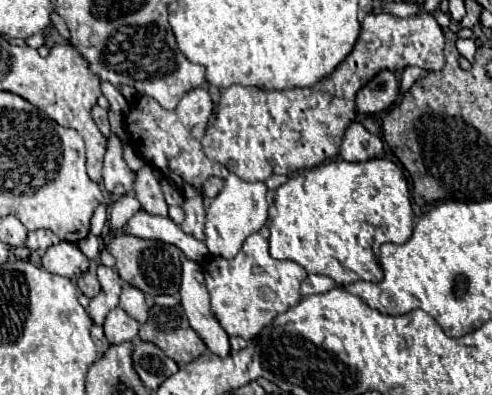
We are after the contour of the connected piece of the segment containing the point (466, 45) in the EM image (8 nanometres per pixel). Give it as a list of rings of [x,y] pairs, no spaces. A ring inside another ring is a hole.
[[[457,40],[456,41],[456,48],[459,50],[459,54],[461,56],[465,56],[465,58],[470,62],[474,62],[475,56],[475,46],[473,44],[473,40]]]

